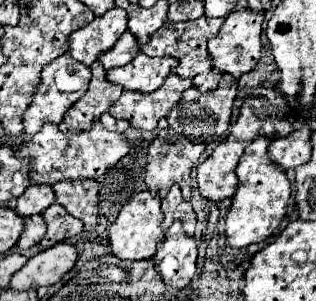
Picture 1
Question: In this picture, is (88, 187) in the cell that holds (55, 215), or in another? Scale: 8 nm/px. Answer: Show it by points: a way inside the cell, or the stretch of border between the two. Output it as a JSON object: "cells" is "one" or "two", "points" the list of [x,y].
{"cells":"two","points":[[56,203],[63,206],[75,218],[82,220],[84,231]]}

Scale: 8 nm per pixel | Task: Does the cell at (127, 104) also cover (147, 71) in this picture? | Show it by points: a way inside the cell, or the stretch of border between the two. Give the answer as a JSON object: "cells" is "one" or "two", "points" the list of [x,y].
{"cells":"two","points":[[124,90],[146,93],[155,91],[164,84],[165,78],[172,73]]}

